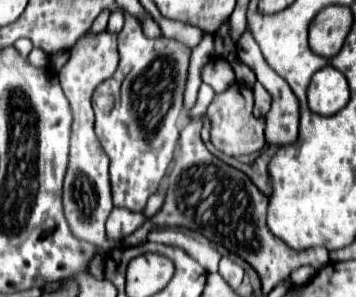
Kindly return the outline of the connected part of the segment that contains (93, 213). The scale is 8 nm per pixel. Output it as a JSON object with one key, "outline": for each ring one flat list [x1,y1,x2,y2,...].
{"outline":[[103,32,95,38,89,38,89,36,79,38,77,44,71,48,71,58,59,72,59,82,63,86,63,92,73,112,71,154,69,154,69,168,67,168,67,178,63,186,63,206,65,206,71,232,75,232,77,238,83,238,99,246,103,252,111,252,113,248,119,248,121,244,109,240,105,232,105,222,113,210,109,172,107,172,109,158,105,150,101,148,99,140,95,138,95,114,91,108,91,94,97,88,97,84,107,80,117,70,117,62,119,62,117,38,113,34]]}

